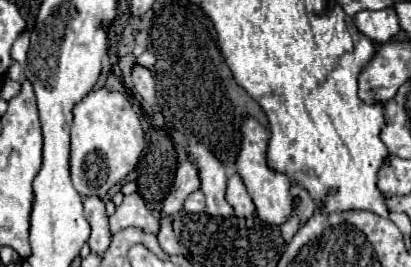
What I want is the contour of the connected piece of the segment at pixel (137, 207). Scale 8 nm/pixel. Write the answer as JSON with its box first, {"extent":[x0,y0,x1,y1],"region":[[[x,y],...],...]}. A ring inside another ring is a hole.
{"extent":[110,192,160,234],"region":[[[136,192],[124,196],[124,202],[110,216],[112,234],[124,230],[126,226],[140,226],[144,232],[152,232],[152,234],[158,234],[160,228],[158,220],[152,216],[152,212],[146,208],[144,200]]]}

